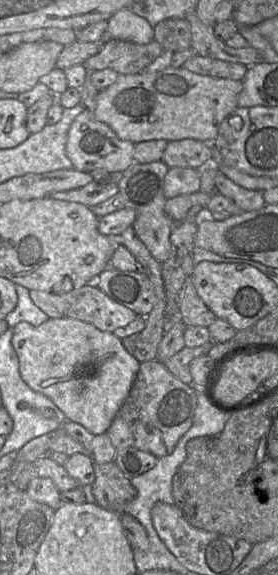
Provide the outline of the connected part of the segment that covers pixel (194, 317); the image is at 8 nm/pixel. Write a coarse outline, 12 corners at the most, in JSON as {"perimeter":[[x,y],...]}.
{"perimeter":[[191,276],[179,293],[182,323],[209,327],[217,318]]}

